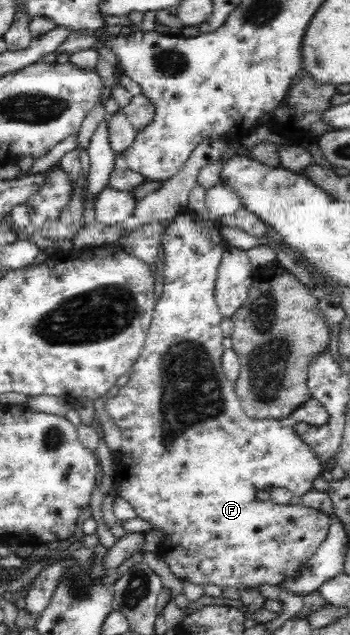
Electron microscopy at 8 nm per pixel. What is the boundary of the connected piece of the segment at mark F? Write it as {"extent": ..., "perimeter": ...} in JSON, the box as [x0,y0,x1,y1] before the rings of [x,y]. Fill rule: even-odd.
{"extent":[105,210,332,590],"perimeter":[[[185,210],[172,215],[168,220],[168,225],[162,233],[161,251],[162,259],[165,262],[163,275],[165,282],[162,296],[153,311],[151,324],[147,330],[145,344],[139,353],[135,364],[128,370],[130,379],[123,385],[119,392],[111,398],[105,399],[105,410],[112,417],[114,425],[118,427],[121,435],[120,456],[118,457],[114,494],[124,499],[132,505],[137,517],[148,522],[152,530],[160,530],[164,534],[162,542],[162,556],[168,563],[170,571],[182,582],[192,583],[192,585],[203,587],[206,584],[216,585],[216,587],[237,587],[252,588],[258,590],[261,585],[280,585],[289,578],[293,578],[299,569],[307,564],[307,561],[314,555],[318,546],[322,544],[329,533],[329,526],[332,519],[320,510],[308,508],[304,505],[278,505],[272,501],[258,501],[256,494],[261,489],[284,487],[293,495],[300,495],[302,498],[306,493],[313,490],[313,482],[322,476],[321,463],[316,454],[306,446],[304,441],[298,438],[294,432],[296,423],[308,423],[308,425],[320,426],[328,421],[326,408],[310,398],[298,406],[286,419],[278,420],[255,420],[246,415],[241,406],[241,401],[235,392],[235,385],[230,381],[221,366],[221,357],[225,349],[222,346],[223,334],[220,329],[220,321],[223,316],[215,302],[214,289],[217,277],[217,269],[222,261],[222,257],[227,250],[228,243],[220,234],[220,224],[208,216],[198,216],[195,213]],[[202,559],[212,559],[216,561],[216,570],[211,575],[204,575],[198,570],[198,563]]]}

